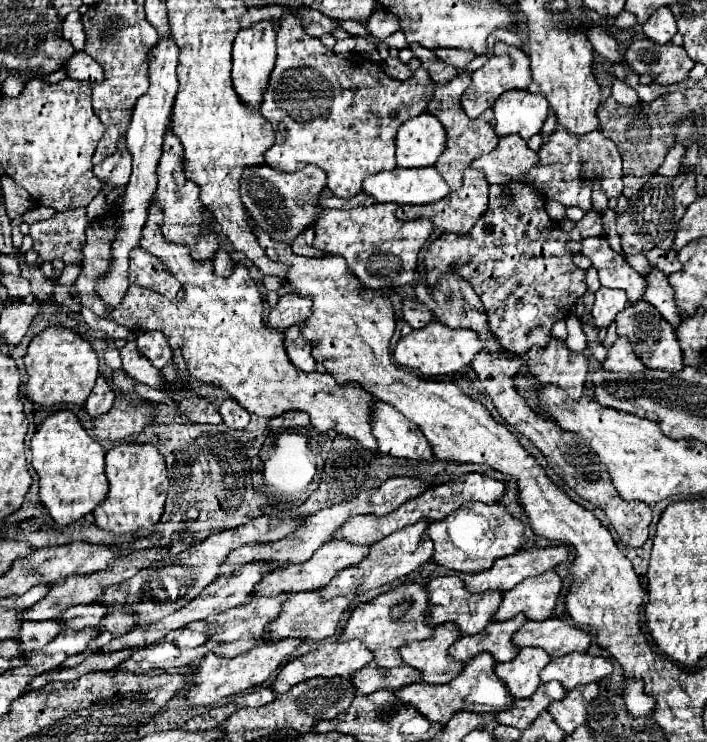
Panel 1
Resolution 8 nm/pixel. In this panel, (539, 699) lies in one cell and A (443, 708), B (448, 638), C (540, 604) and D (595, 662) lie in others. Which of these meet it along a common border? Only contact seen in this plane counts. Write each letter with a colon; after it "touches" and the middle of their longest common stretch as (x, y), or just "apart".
A: touches (506, 708)
B: apart
C: apart
D: touches (557, 681)

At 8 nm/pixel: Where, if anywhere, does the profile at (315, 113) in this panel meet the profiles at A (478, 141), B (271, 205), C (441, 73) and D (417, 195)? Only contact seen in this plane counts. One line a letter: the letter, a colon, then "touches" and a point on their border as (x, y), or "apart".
A: touches (430, 96)
B: touches (299, 169)
C: touches (428, 73)
D: touches (375, 173)

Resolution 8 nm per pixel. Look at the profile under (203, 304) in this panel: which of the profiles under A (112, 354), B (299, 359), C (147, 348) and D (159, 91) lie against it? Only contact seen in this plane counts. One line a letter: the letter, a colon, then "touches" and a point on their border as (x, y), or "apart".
A: apart
B: touches (289, 359)
C: touches (162, 333)
D: touches (110, 270)

